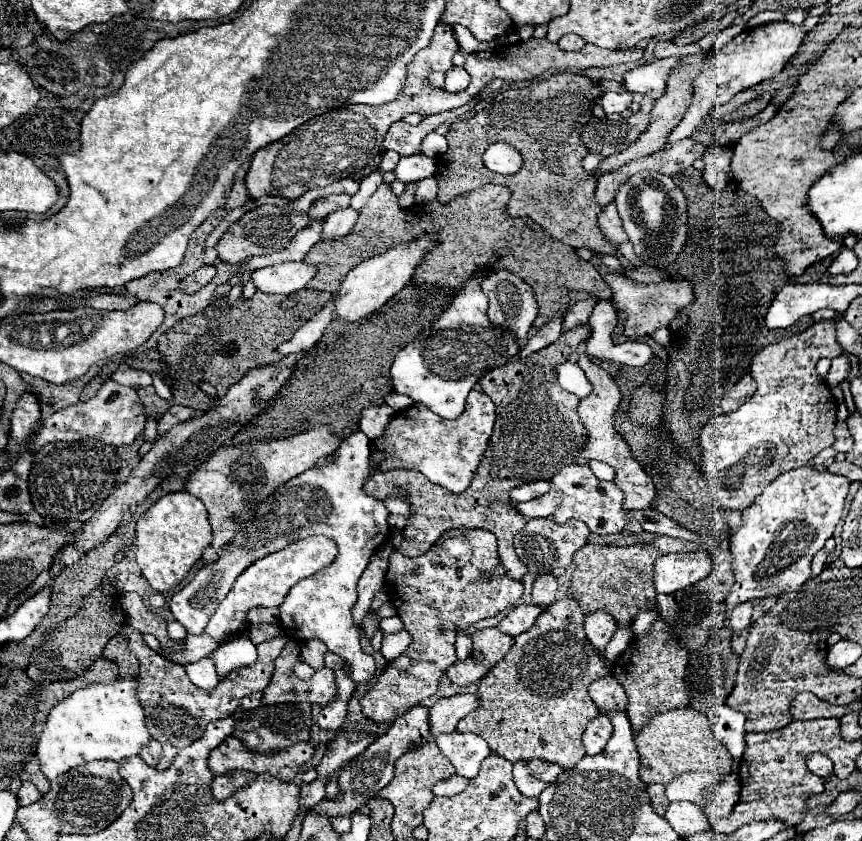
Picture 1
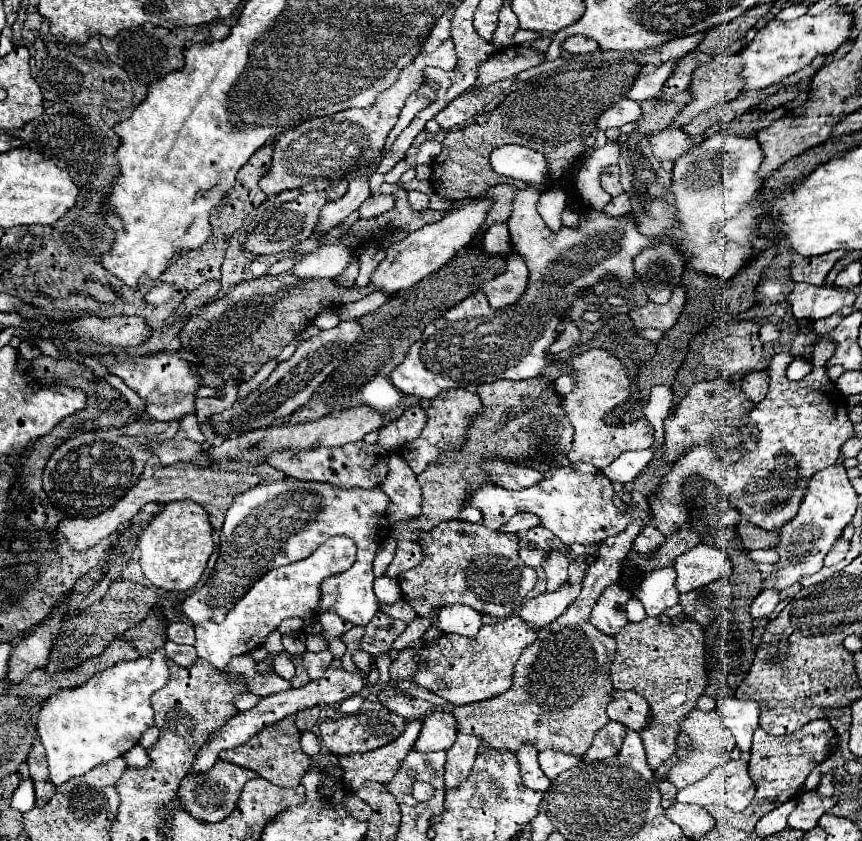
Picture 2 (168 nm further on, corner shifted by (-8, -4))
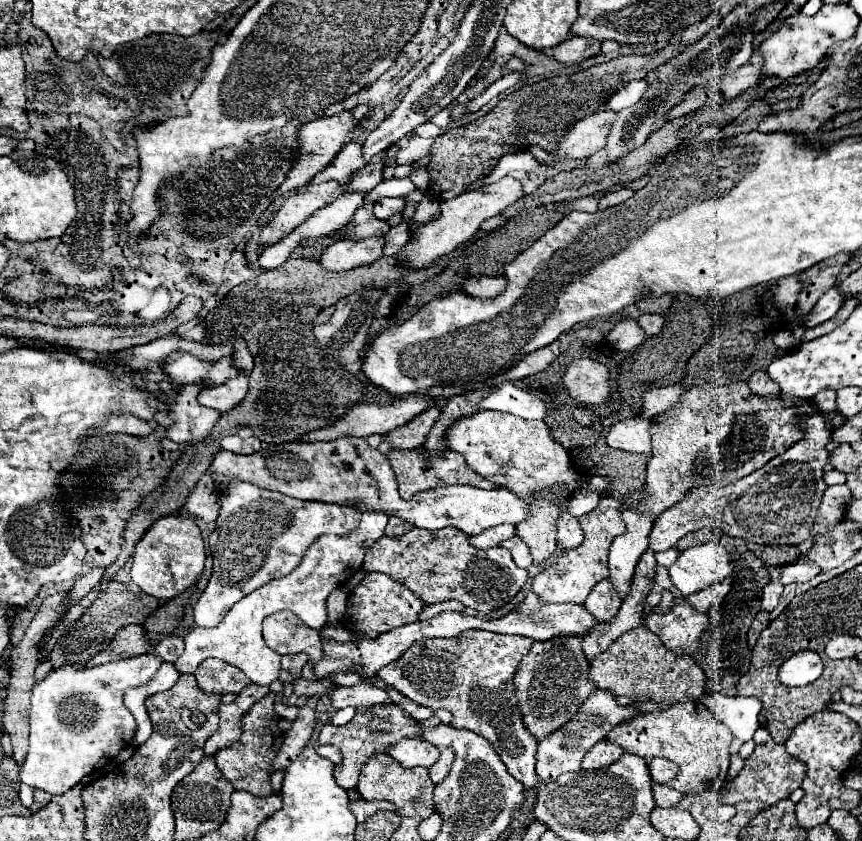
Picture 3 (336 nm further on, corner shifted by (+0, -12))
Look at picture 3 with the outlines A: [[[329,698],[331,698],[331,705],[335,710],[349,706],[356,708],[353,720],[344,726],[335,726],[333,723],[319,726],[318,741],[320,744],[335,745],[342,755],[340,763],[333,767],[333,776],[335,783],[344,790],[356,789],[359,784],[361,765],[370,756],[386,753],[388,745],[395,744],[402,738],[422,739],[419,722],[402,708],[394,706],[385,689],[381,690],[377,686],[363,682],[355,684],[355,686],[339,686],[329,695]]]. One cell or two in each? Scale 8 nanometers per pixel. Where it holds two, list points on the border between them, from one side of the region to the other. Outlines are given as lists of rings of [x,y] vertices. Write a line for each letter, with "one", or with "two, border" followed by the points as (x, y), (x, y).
A: two, border (390, 703), (359, 706), (356, 709)

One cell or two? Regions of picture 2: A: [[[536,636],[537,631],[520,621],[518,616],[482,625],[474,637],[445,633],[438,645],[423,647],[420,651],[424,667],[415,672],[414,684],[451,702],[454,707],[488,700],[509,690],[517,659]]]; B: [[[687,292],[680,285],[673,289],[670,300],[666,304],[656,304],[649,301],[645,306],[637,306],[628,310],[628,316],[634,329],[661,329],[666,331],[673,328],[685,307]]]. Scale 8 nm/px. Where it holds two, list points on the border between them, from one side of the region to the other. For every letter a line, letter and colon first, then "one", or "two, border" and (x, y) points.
A: one
B: one

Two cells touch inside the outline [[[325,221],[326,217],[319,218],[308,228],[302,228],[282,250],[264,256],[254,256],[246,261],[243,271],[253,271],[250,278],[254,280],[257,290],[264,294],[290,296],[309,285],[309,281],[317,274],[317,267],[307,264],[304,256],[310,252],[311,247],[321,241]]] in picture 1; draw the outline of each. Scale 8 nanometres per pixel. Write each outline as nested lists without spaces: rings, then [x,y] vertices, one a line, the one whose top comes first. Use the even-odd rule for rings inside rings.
[[[326,217],[319,218],[308,228],[302,228],[301,232],[298,232],[290,244],[282,250],[251,257],[244,264],[243,271],[255,271],[271,265],[304,260],[304,256],[310,252],[311,247],[321,241],[325,221]]]
[[[304,260],[267,266],[252,272],[257,290],[264,294],[290,296],[306,288],[317,274],[317,267]]]

